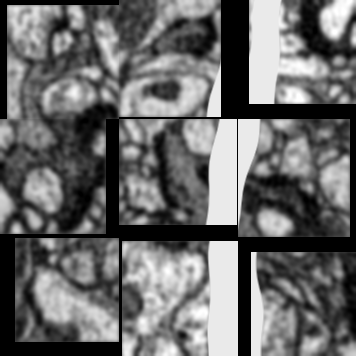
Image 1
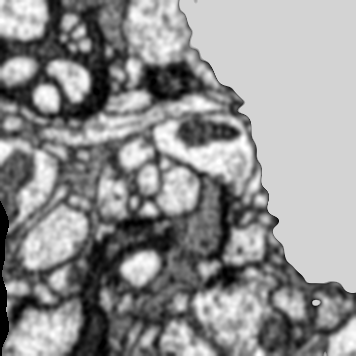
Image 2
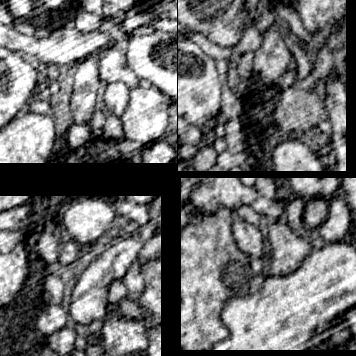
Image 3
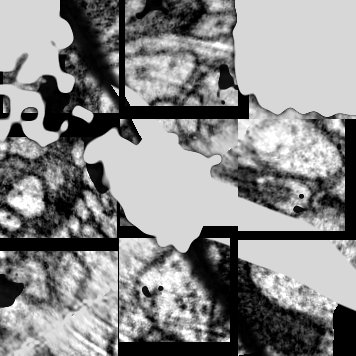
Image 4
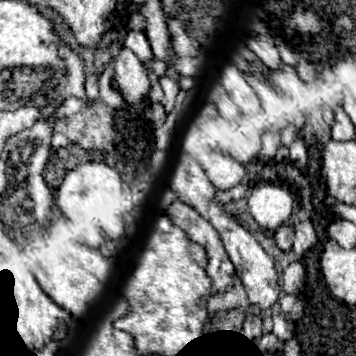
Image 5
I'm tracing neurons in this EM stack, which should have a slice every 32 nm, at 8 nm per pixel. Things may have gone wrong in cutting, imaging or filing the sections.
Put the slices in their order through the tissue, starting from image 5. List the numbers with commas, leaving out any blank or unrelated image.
5, 3, 2, 1, 4

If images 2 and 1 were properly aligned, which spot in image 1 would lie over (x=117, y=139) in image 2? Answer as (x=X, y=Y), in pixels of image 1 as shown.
(x=301, y=80)

